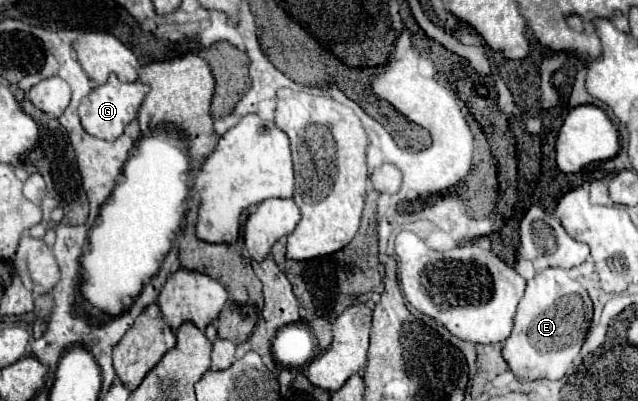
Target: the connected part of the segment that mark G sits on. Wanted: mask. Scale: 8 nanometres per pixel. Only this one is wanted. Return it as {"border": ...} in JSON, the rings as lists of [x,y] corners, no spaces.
{"border":[[[109,76],[109,80],[95,90],[91,90],[79,104],[79,118],[85,132],[89,132],[95,138],[101,140],[117,140],[125,126],[137,118],[139,106],[143,104],[145,96],[149,92],[149,86],[143,82],[121,82],[117,76]]]}

